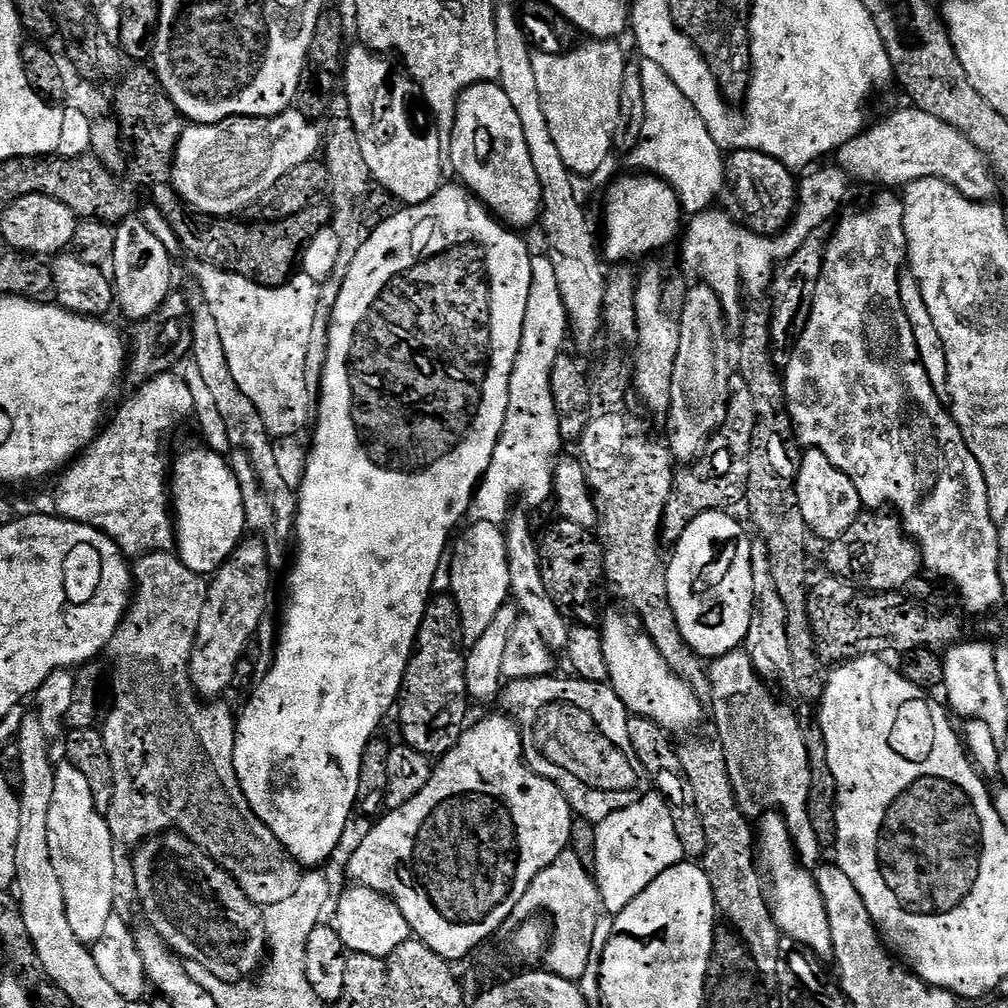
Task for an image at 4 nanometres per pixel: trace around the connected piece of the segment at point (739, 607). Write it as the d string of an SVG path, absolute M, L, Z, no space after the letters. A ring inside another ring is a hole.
M724 510L701 512L686 526L667 561L668 593L682 638L702 658L724 656L743 645L750 626L752 540Z

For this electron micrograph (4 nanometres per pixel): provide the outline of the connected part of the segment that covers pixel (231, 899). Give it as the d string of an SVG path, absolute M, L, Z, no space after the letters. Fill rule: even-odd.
M180 832L149 836L135 852L132 876L136 879L136 896L140 899L140 908L148 919L145 920L147 927L154 929L181 961L201 965L218 980L240 982L245 978L255 977L266 956L261 905L250 902L250 898L242 894L230 874L226 874L224 868Z

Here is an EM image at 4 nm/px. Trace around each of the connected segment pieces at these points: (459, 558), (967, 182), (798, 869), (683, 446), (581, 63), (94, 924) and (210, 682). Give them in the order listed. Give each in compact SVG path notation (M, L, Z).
M477 520L469 525L460 537L459 535L455 537L454 547L450 552L452 555L450 595L456 602L457 610L460 611L463 643L471 646L486 634L500 607L509 603L511 580L510 566L507 562L507 544L501 525L491 524L485 520Z
M915 106L907 107L890 113L873 128L872 125L865 127L863 132L859 132L835 153L835 163L849 181L861 180L864 184L872 184L877 180L884 184L880 186L885 189L896 190L896 187L899 189L915 180L934 178L945 180L967 200L991 201L998 189L992 168L982 150L978 150L978 146L974 146L966 134L958 134L954 126L946 126L946 122L934 118L934 114L926 114L926 110Z
M768 810L759 817L758 823L758 867L766 881L768 907L772 910L774 922L787 939L789 936L790 939L805 944L800 946L807 949L813 957L831 957L832 943L826 908L816 885L815 875L796 855L796 846L792 842L787 822L779 812Z
M705 284L697 285L687 292L682 312L678 314L678 358L674 362L670 406L666 413L666 447L677 461L684 460L680 462L691 462L703 453L712 433L724 421L729 398L730 348L724 345L726 317L712 288Z
M595 38L589 39L585 42L580 42L575 48L570 49L568 52L560 54L550 54L544 51L537 51L532 58L532 66L534 68L534 82L537 83L538 94L541 98L542 114L546 116L546 122L548 123L550 130L550 138L554 140L554 146L558 148L558 154L562 158L562 162L569 172L575 174L577 177L588 176L591 172L596 172L604 163L608 160L608 152L613 151L612 139L614 138L615 122L618 117L619 99L622 93L622 80L624 74L624 68L626 65L626 58L624 58L624 52L619 48L615 39L610 40L597 40Z
M67 762L57 763L55 769L54 796L50 802L48 822L48 850L54 874L58 874L58 882L62 886L62 898L66 906L66 918L70 922L70 930L74 930L74 934L83 944L91 946L102 934L106 918L110 918L114 913L114 906L112 906L112 899L116 896L116 860L112 857L114 841L107 819L96 808L86 778L82 778L78 769Z
M245 538L230 554L230 558L211 577L208 584L208 597L202 606L202 616L198 618L196 644L192 648L192 657L188 663L188 679L191 680L197 696L201 698L220 698L232 684L236 676L236 667L240 664L240 655L248 644L248 639L260 628L264 620L264 611L268 608L268 574L270 567L264 543L259 538Z

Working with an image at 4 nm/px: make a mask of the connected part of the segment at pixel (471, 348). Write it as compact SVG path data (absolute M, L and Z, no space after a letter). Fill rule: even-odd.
M445 183L435 194L424 204L409 204L401 207L388 221L371 229L367 233L368 237L364 240L364 245L356 252L356 257L352 260L352 265L348 268L344 280L339 281L340 292L336 295L336 304L332 307L332 319L328 322L328 353L326 354L326 366L324 367L324 377L318 389L320 395L320 417L316 420L316 437L310 440L310 451L307 453L307 464L305 466L304 481L300 483L298 489L298 503L296 506L295 531L294 531L294 560L296 565L292 568L292 573L288 576L288 609L284 612L284 629L280 632L280 645L276 648L276 661L272 664L272 669L264 676L264 681L256 688L256 693L248 700L248 705L244 708L244 713L239 713L236 725L236 745L234 746L234 766L238 774L238 782L254 810L258 814L260 821L282 842L282 846L288 850L291 856L296 859L296 863L301 866L320 866L323 860L328 860L332 856L332 851L340 844L340 839L344 836L344 831L348 828L348 819L356 812L356 799L358 798L358 770L362 770L362 754L366 746L377 735L380 723L384 720L384 715L388 711L397 707L400 699L400 687L406 674L408 660L416 647L416 635L420 629L420 623L424 617L424 611L428 609L428 602L433 595L431 582L434 577L434 570L438 567L439 559L442 558L450 544L450 537L453 535L452 527L459 522L463 516L469 515L472 506L472 497L484 478L485 470L490 466L494 446L500 437L500 431L506 418L508 409L508 387L510 386L510 374L518 354L518 346L522 342L522 326L526 318L526 302L530 298L530 282L532 281L532 262L533 257L528 256L528 248L519 240L517 233L513 229L505 226L501 221L492 215L489 209L485 208L479 200L466 194L465 189L459 183Z

